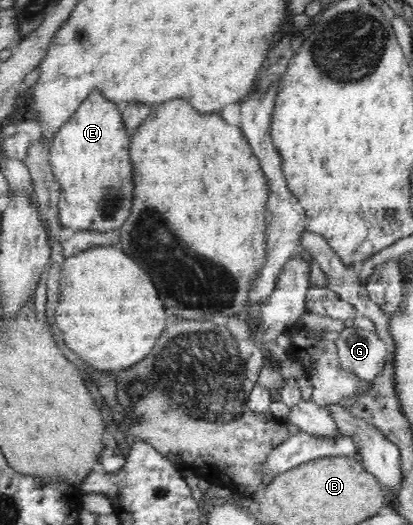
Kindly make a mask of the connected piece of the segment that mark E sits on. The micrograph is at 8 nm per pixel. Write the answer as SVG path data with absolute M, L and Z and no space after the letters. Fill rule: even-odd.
M98 89L90 91L76 112L52 136L50 166L58 181L59 221L74 232L108 232L120 228L132 208L134 200L134 164L130 156L132 133L144 122L154 106L150 103L129 102L116 104Z

